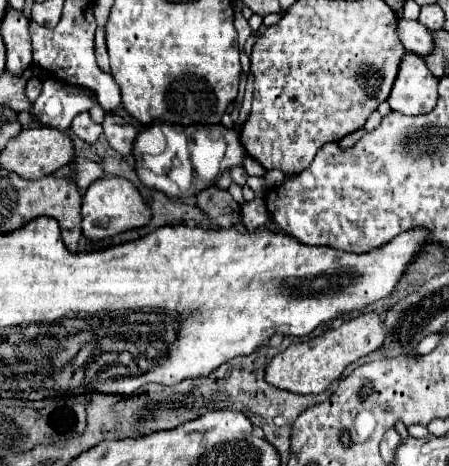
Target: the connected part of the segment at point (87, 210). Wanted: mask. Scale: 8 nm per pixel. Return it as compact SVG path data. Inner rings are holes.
M107 174L107 176L95 180L87 188L87 192L83 196L81 218L83 218L85 238L97 242L97 240L105 240L105 238L111 238L115 234L121 234L121 232L127 232L133 228L147 226L151 220L151 208L145 204L143 196L129 180L125 180L121 176Z

